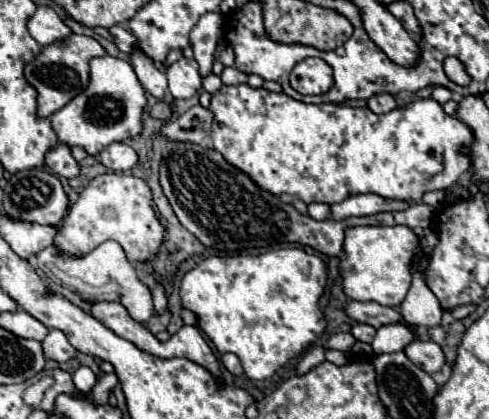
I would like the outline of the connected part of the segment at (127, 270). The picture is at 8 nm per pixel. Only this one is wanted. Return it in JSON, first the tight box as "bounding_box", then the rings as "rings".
{"bounding_box":[35,241,153,323],"rings":[[[105,241],[99,247],[95,247],[91,253],[81,257],[65,255],[55,245],[49,245],[35,255],[35,261],[51,283],[63,285],[63,289],[69,289],[71,293],[79,295],[83,301],[91,305],[99,301],[121,303],[127,309],[129,317],[133,317],[139,323],[145,323],[153,315],[153,301],[149,287],[139,281],[135,265],[127,259],[123,247],[115,241]]]}

